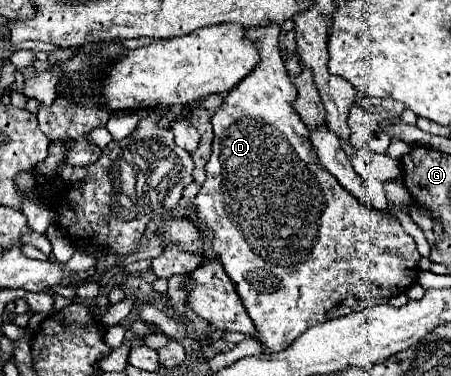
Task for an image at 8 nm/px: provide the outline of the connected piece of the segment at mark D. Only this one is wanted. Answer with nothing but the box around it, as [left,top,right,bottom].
[194,25,420,353]

